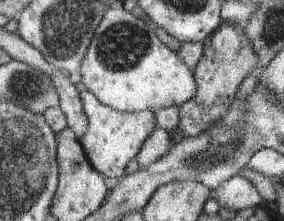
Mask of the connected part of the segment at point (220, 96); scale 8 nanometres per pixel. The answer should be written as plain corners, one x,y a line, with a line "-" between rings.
222,21
220,28
203,42
203,55
196,63
194,74
196,93
179,105
179,128
187,137
196,137
202,131
209,131
231,106
238,84
249,73
255,72
259,62
251,47
244,28
230,21

